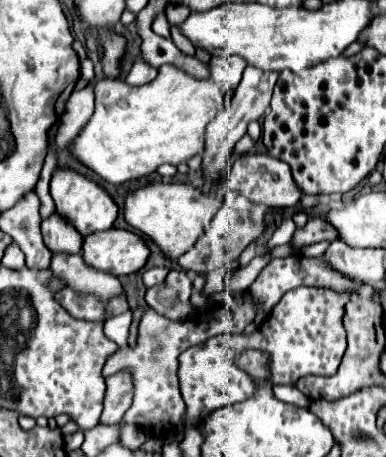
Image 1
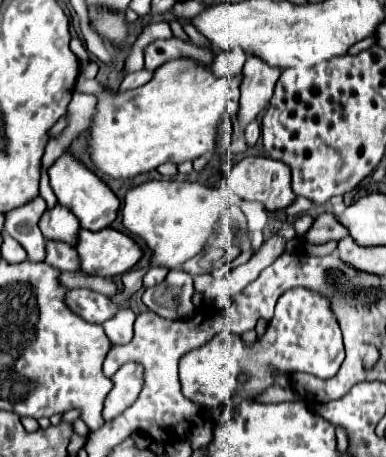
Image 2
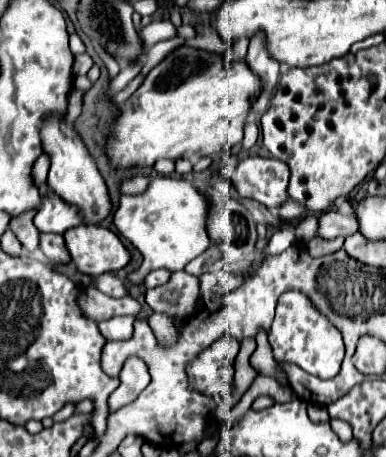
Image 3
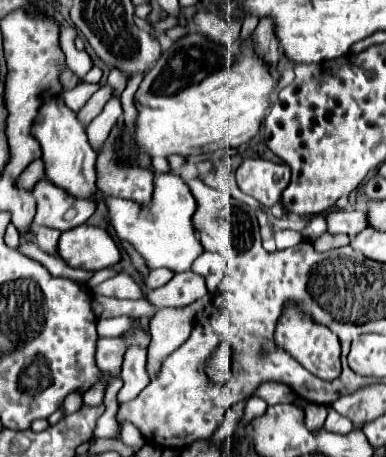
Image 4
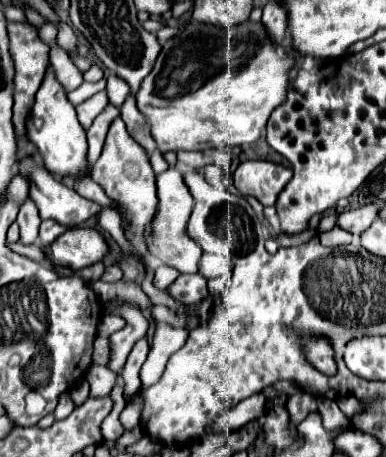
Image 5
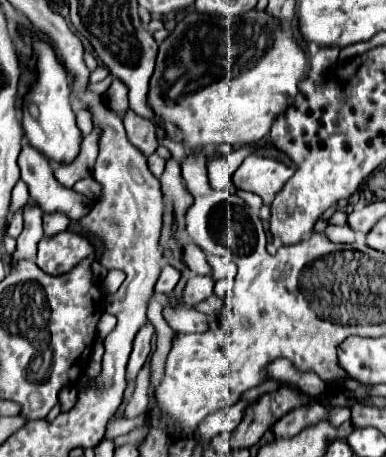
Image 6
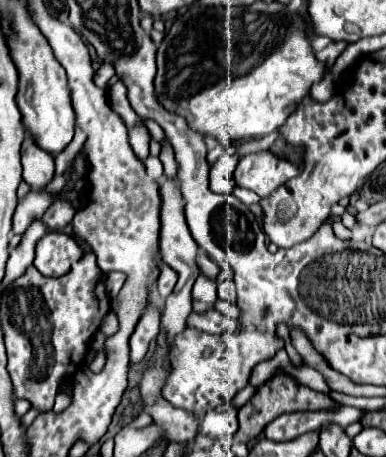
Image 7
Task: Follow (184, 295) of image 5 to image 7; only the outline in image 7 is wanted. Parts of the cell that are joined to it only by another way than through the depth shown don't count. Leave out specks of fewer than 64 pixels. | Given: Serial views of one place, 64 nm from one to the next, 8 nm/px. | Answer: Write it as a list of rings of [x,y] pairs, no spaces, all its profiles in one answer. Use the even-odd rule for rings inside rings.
[[[200,274],[196,278],[194,286],[192,286],[192,308],[194,308],[194,312],[212,310],[212,306],[214,306],[216,300],[218,300],[216,282]]]

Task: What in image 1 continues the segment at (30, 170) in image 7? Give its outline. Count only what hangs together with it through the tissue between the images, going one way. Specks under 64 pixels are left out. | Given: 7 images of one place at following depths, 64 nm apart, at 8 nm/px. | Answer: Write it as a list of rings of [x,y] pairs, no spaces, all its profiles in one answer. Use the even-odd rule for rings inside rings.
[[[52,214],[46,218],[40,226],[44,244],[50,252],[64,252],[64,254],[78,254],[82,250],[82,240],[76,234],[76,230],[62,220],[58,214]]]

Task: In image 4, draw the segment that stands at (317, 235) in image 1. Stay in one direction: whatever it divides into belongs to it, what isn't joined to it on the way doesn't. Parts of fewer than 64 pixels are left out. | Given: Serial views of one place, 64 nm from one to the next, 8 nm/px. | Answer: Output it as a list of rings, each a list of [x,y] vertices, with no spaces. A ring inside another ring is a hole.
[[[332,210],[326,216],[328,222],[328,232],[330,234],[348,234],[356,236],[366,228],[366,212],[354,210],[354,212],[342,212],[342,210]]]

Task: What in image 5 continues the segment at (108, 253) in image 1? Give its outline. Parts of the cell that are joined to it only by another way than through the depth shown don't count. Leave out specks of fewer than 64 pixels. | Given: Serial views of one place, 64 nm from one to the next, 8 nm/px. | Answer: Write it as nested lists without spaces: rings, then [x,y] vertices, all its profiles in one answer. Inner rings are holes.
[[[68,228],[48,248],[48,256],[58,266],[80,270],[102,262],[110,252],[106,238],[94,228]]]

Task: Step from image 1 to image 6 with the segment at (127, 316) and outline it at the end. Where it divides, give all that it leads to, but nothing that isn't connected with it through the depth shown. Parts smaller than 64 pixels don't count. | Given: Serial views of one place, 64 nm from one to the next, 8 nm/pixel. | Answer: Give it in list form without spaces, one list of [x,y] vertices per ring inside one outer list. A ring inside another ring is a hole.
[[[104,314],[104,316],[100,318],[100,324],[98,324],[98,336],[100,336],[100,338],[106,338],[114,328],[116,328],[116,316]]]

